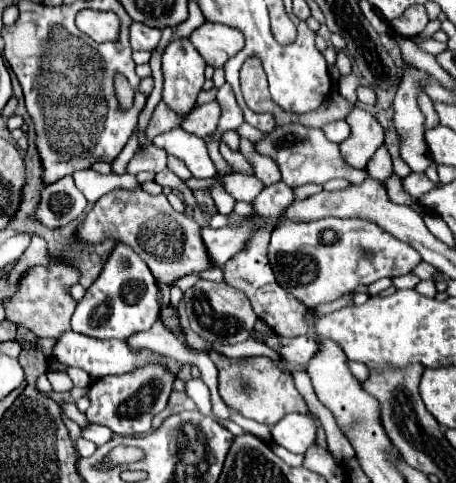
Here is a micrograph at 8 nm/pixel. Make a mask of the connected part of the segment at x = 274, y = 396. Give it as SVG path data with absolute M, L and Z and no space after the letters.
M209 351L209 357L219 371L219 395L231 411L269 427L289 413L309 413L303 395L295 387L293 375L283 373L269 357L243 357L243 363L231 363L231 359L219 351Z

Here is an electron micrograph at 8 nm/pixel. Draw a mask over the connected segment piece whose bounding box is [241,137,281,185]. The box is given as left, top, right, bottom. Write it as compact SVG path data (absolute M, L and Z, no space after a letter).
M241 137L241 153L245 155L245 159L251 163L251 167L255 169L255 177L259 177L265 185L271 185L271 183L277 183L281 181L281 175L279 175L279 167L273 163L271 157L265 157L265 155L259 155L253 147L251 141L243 139Z

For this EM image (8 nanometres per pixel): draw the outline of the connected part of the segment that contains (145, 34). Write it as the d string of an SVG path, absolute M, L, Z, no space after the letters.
M131 23L129 39L131 39L131 49L133 51L153 51L153 47L161 39L161 31L159 29L149 29L147 25L141 25L141 23Z

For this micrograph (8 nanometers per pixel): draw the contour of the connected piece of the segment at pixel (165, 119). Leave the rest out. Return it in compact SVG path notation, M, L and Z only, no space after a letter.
M161 101L161 103L157 105L157 109L155 109L155 113L153 113L153 119L151 119L149 127L147 127L147 137L153 139L153 137L157 137L157 135L161 135L161 133L165 133L165 131L177 129L177 127L183 125L185 119L187 119L187 115L175 113L173 109L169 109L169 107Z

